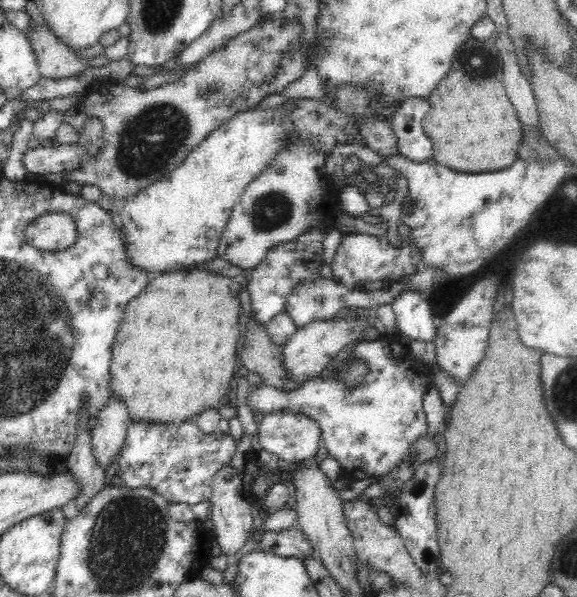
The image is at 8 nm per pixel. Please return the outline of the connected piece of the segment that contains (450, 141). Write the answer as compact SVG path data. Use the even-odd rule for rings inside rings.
M470 37L461 47L458 48L455 55L453 55L452 60L453 63L445 77L437 84L437 87L430 93L429 97L426 98L429 102L430 108L427 115L424 117L424 130L425 134L427 134L427 136L432 140L432 158L442 166L449 167L449 169L459 173L473 174L475 172L496 172L497 170L509 167L516 160L518 148L520 147L522 140L522 129L521 122L519 122L519 118L517 118L515 107L513 107L511 100L509 100L504 81L502 80L502 59L500 58L498 47L494 44L492 39L479 40Z

